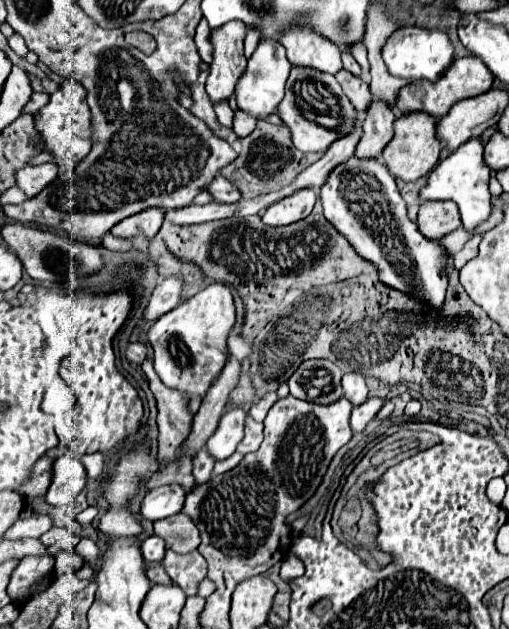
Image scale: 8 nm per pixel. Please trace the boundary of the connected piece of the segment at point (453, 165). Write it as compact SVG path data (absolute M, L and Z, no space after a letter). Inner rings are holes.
M479 139L463 143L449 157L427 175L427 183L421 187L421 201L455 201L463 219L463 227L471 231L491 215L491 193L489 193L489 167L483 165L483 145Z

